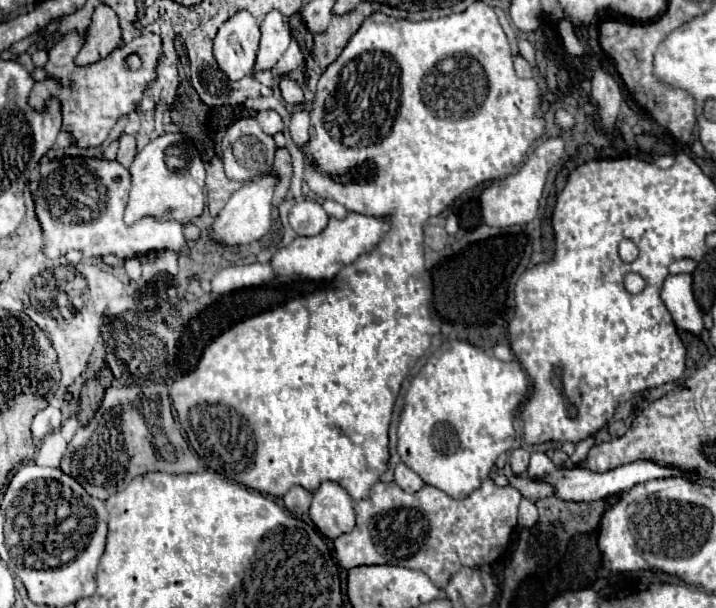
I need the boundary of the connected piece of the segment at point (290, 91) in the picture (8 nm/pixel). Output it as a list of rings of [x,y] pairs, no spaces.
[[[284,77],[278,87],[280,87],[282,99],[284,99],[286,103],[290,103],[290,105],[302,105],[302,103],[304,103],[304,91],[302,91],[302,87],[300,87],[294,79]]]

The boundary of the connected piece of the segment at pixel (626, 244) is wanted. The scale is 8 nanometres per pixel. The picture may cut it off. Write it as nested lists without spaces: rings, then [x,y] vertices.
[[[622,241],[620,243],[620,259],[624,261],[624,263],[632,263],[638,257],[639,251],[636,245],[632,243],[632,241]]]

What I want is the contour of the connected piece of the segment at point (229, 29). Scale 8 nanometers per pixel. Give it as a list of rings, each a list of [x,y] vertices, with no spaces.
[[[238,11],[232,15],[214,37],[214,57],[218,67],[230,81],[238,81],[254,71],[254,61],[260,45],[260,27],[252,13]]]

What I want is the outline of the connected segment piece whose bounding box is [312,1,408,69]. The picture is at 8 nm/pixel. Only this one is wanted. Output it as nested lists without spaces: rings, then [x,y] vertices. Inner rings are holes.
[[[368,1],[360,3],[352,13],[334,15],[328,29],[314,37],[314,47],[312,47],[314,61],[322,69],[326,69],[330,63],[334,63],[338,59],[338,55],[342,53],[342,49],[346,47],[346,43],[350,41],[350,37],[360,29],[360,25],[372,13],[384,13],[384,15],[398,17],[398,19],[408,17],[408,13],[404,13],[404,11],[398,11],[388,5],[380,5],[380,3],[368,3]]]

